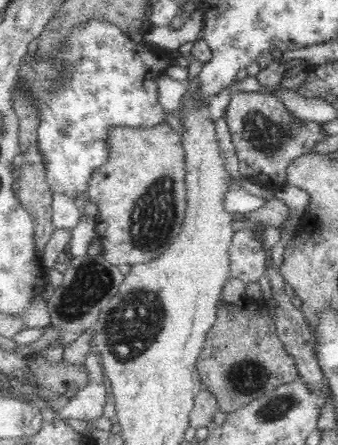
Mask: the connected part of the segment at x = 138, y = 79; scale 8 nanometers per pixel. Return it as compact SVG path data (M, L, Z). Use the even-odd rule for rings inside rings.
M93 19L86 25L75 29L63 46L64 51L58 56L61 61L49 61L25 58L20 80L30 80L30 92L36 96L41 119L39 128L38 147L47 161L47 183L53 193L63 193L75 197L78 192L86 193L91 174L95 168L107 163L108 145L107 130L110 127L125 126L130 128L153 127L168 119L163 107L157 101L157 78L165 74L168 66L172 65L171 52L153 45L136 44L133 35L126 35L113 23ZM68 64L72 68L72 79L56 93L51 90L51 78L55 78L55 67Z

